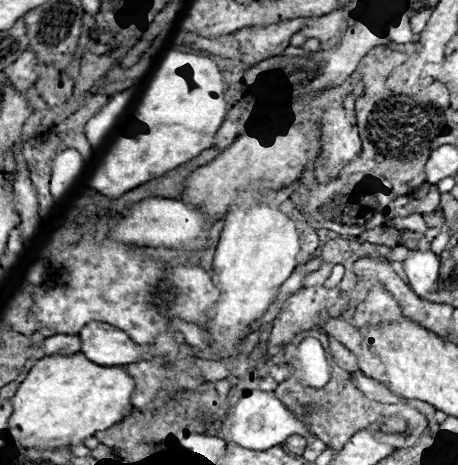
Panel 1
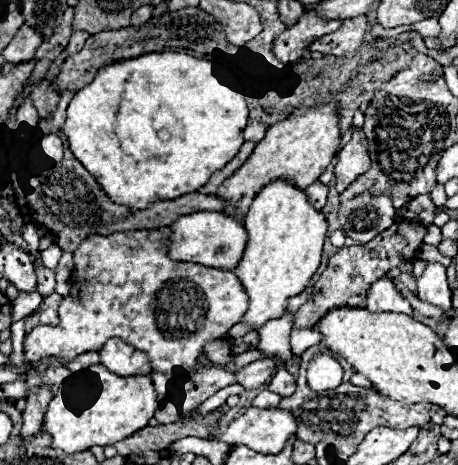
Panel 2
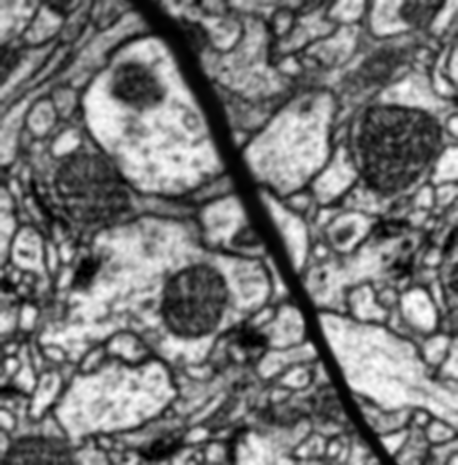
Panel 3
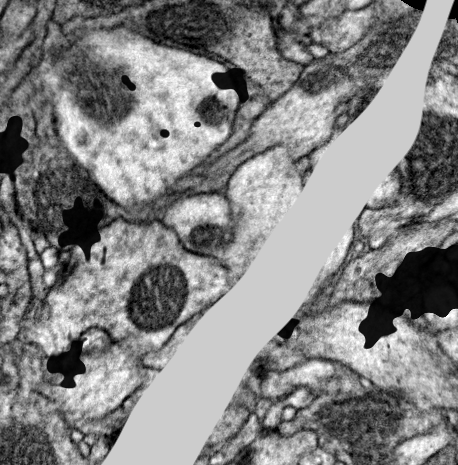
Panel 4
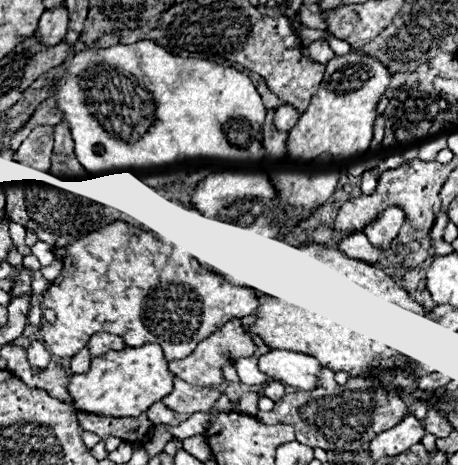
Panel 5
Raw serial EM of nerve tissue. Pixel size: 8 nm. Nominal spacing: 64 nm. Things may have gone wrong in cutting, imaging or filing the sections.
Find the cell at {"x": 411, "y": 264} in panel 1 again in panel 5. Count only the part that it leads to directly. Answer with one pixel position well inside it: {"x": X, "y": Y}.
{"x": 446, "y": 279}

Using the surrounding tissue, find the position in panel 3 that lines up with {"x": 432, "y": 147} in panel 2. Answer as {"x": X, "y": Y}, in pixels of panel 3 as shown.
{"x": 422, "y": 153}

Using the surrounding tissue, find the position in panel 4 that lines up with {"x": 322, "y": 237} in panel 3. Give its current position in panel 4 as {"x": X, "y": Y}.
{"x": 362, "y": 235}

